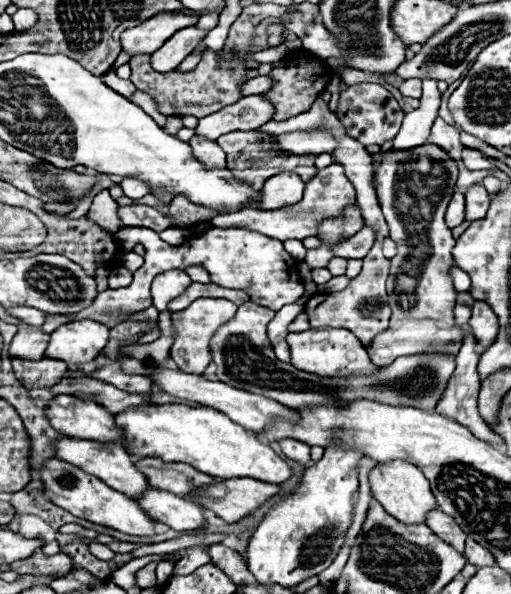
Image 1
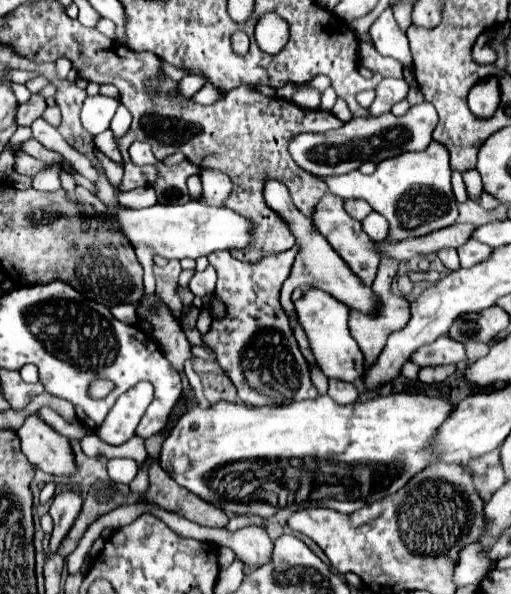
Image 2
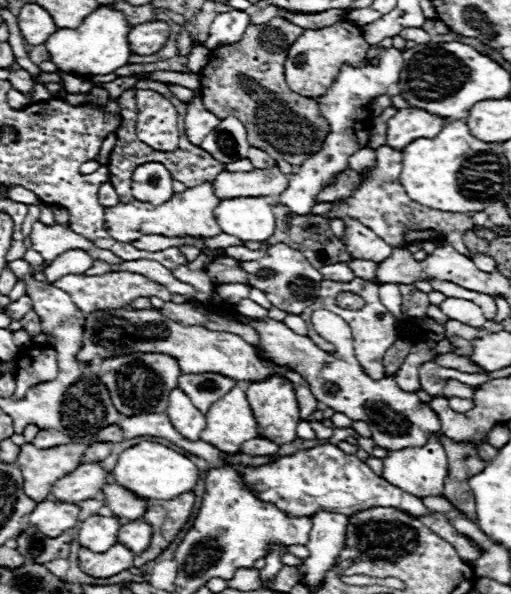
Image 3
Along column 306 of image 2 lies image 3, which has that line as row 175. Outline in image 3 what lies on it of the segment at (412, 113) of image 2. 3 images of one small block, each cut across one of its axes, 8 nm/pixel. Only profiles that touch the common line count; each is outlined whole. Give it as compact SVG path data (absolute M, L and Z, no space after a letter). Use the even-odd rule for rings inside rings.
M146 162L134 170L132 194L142 202L166 202L174 194L172 174L166 170L166 166L160 166L160 162Z

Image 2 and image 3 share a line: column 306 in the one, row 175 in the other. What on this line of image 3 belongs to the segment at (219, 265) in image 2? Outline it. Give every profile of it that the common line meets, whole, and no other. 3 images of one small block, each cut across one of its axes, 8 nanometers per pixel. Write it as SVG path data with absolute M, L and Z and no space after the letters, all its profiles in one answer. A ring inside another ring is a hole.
M380 146L376 150L376 160L378 166L370 172L362 172L364 184L356 190L356 194L344 204L336 206L332 212L324 214L328 220L330 218L346 218L352 216L360 220L364 226L374 230L380 238L384 238L390 246L400 246L400 244L410 244L410 242L422 242L422 240L440 240L446 238L452 246L458 246L462 254L468 254L464 242L462 242L462 232L475 228L471 212L444 212L442 210L432 210L428 206L420 206L408 194L404 192L398 176L402 168L402 154L390 146Z

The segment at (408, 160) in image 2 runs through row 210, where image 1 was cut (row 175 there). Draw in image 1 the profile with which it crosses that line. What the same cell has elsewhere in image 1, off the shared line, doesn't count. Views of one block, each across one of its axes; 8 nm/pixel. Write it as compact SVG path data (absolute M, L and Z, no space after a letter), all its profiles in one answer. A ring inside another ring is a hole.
M424 144L412 150L384 152L376 166L376 194L390 226L390 238L398 244L398 254L392 258L388 292L392 318L388 330L378 334L368 348L368 356L378 366L388 366L408 354L458 354L464 328L454 326L452 310L456 304L456 288L450 276L454 266L452 248L456 240L444 222L444 212L454 194L458 168L454 160L438 146ZM410 276L416 280L412 292L398 290L398 278Z

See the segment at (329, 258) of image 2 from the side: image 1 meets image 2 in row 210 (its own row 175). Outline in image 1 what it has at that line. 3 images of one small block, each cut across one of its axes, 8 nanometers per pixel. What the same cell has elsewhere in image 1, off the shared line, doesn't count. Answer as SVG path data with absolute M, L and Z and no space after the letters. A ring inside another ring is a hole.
M280 172L264 182L262 188L262 208L276 210L290 202L300 202L304 194L304 180L294 172Z

